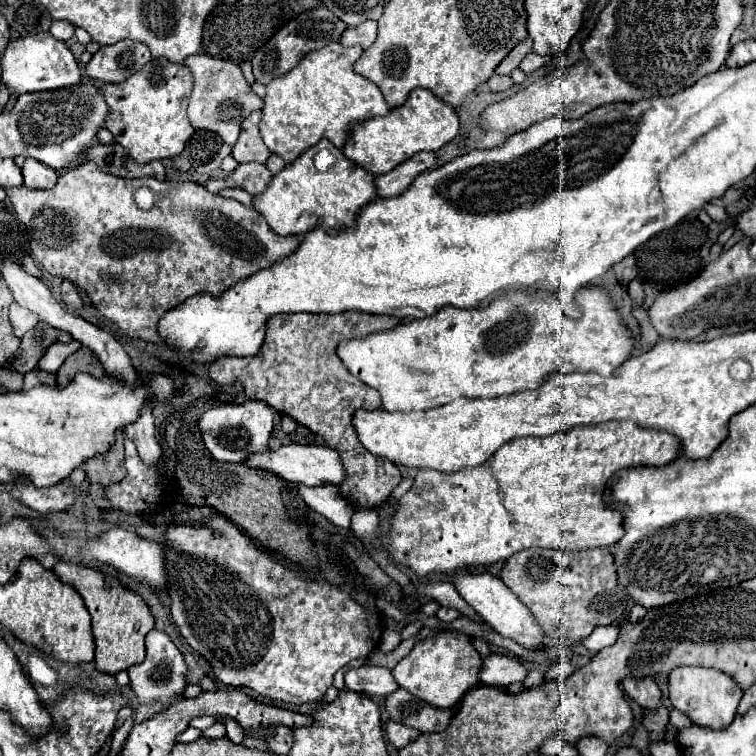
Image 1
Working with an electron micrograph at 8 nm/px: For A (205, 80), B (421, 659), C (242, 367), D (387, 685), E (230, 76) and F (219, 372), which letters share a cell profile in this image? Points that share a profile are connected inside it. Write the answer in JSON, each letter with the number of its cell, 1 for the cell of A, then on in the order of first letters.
{"A":1,"B":2,"C":3,"D":4,"E":1,"F":3}

